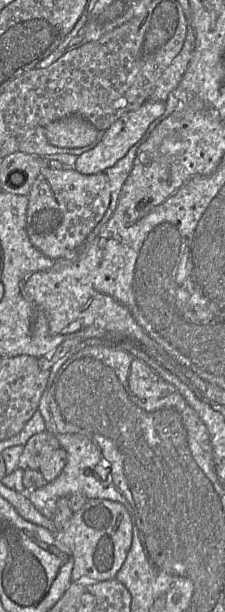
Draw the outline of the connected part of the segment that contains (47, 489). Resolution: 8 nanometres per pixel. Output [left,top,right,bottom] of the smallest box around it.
[26,434,131,519]

